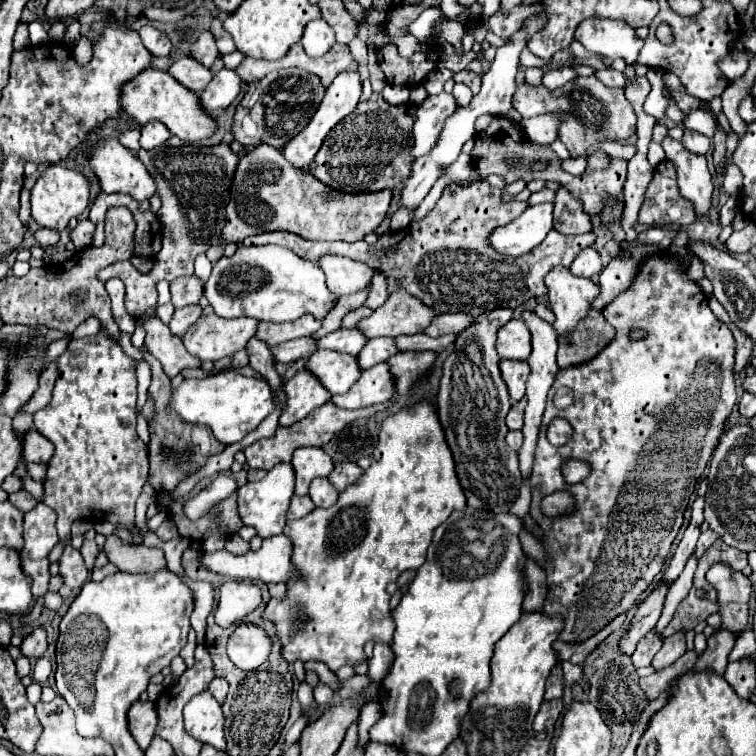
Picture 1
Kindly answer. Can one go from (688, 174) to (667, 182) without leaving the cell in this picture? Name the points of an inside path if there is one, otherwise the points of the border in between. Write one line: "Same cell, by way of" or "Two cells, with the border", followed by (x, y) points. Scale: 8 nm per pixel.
Two cells, with the border (666, 159), (675, 163), (678, 176), (679, 192), (681, 193), (682, 199), (685, 199), (693, 207), (694, 215), (696, 215), (697, 217)

